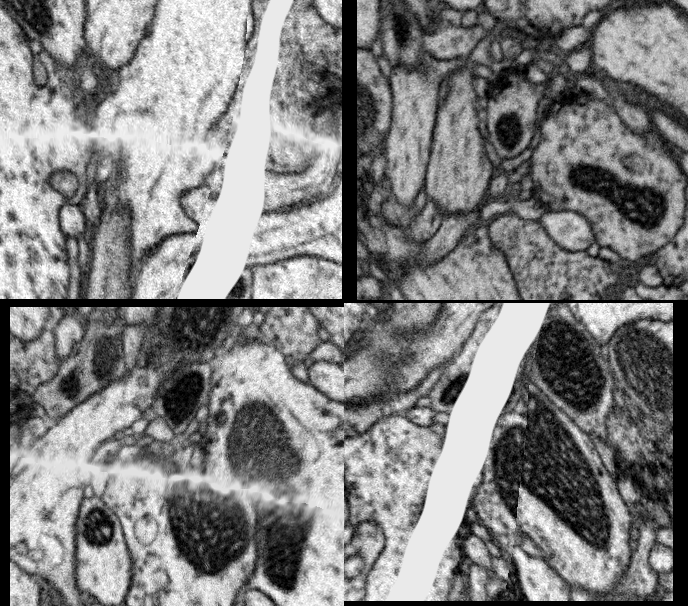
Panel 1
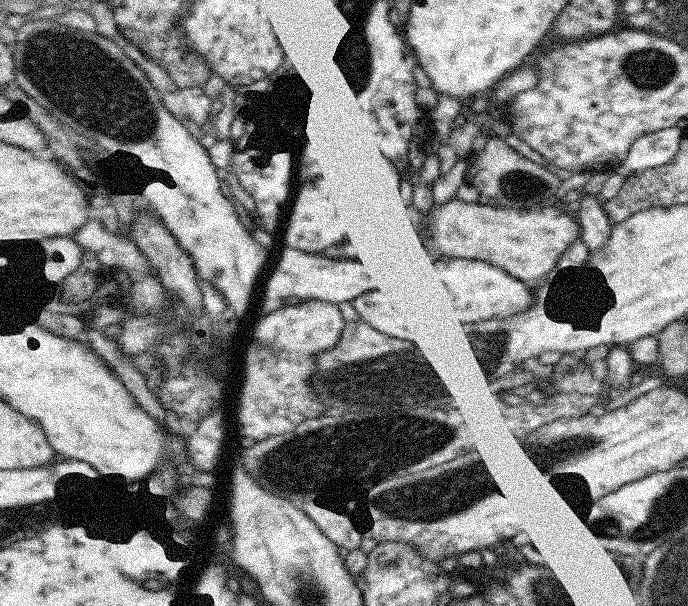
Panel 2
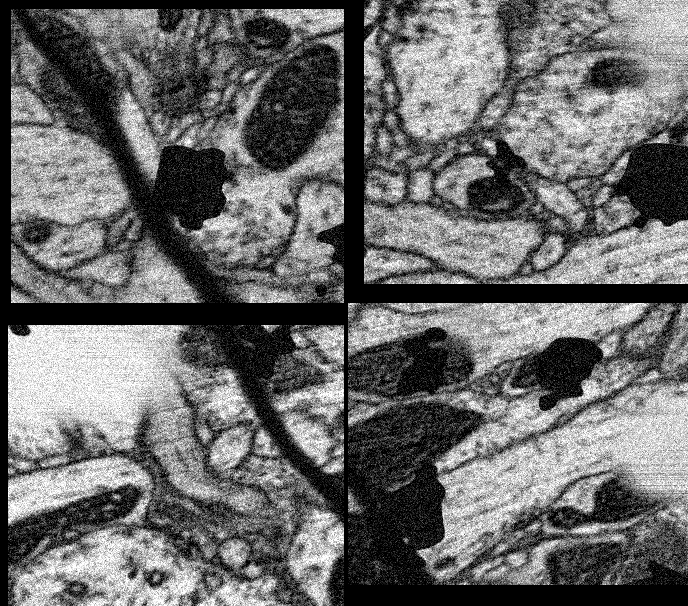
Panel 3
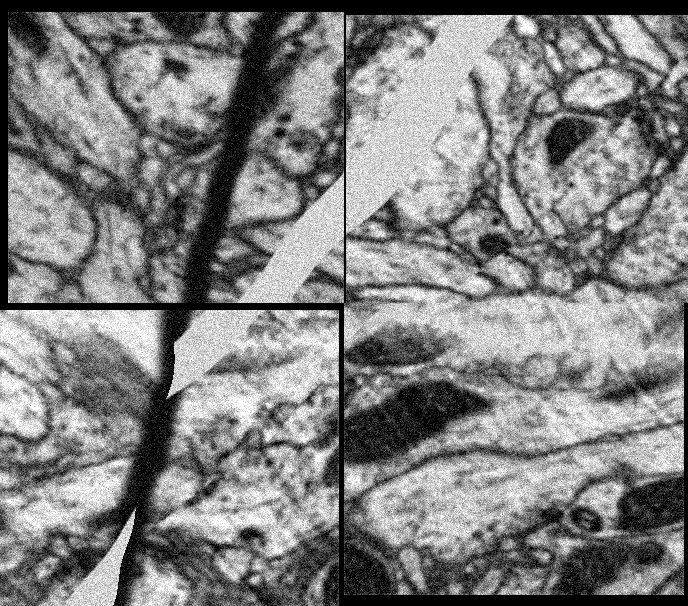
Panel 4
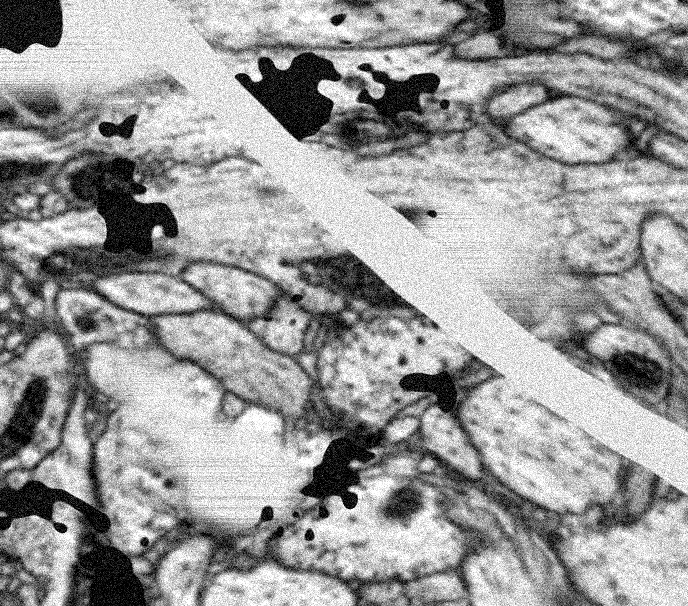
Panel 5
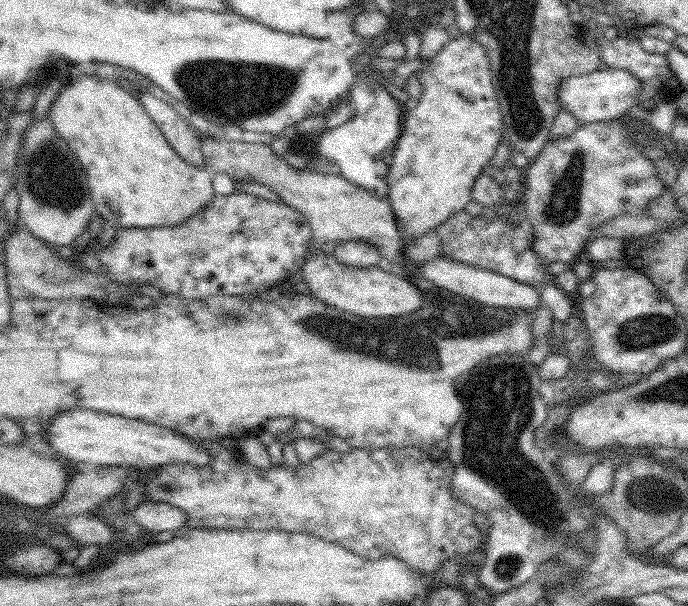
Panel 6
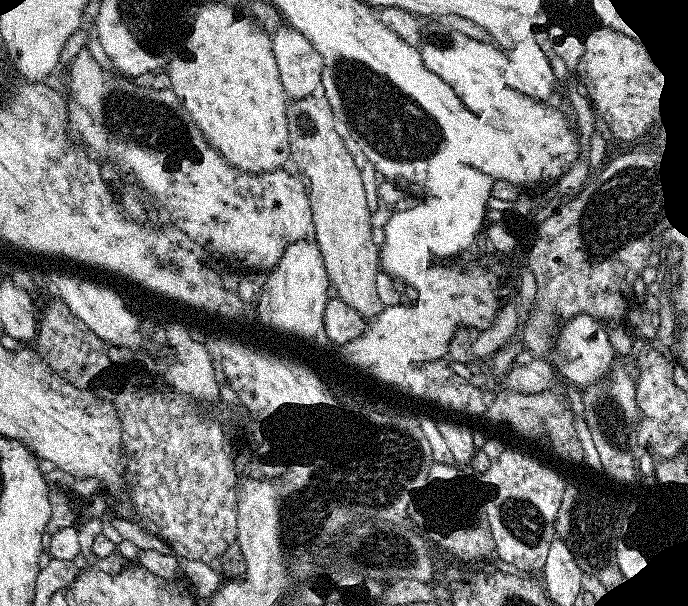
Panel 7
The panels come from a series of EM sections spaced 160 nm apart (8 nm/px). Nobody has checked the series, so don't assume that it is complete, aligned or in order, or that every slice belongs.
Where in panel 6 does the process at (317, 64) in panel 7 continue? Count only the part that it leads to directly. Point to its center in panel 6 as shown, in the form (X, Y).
(177, 132)

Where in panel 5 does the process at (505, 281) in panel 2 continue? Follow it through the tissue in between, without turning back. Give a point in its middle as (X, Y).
(239, 293)

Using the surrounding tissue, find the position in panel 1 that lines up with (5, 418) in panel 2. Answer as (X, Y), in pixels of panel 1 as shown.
(145, 1)

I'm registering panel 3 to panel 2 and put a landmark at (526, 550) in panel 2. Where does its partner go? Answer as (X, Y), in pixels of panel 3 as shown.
(545, 532)

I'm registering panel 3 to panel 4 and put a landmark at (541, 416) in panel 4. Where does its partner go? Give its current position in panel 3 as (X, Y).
(508, 421)

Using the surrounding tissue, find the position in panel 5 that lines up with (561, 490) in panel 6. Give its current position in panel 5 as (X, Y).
(16, 101)

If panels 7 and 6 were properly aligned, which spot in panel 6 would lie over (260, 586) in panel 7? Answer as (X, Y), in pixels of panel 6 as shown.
(506, 525)

